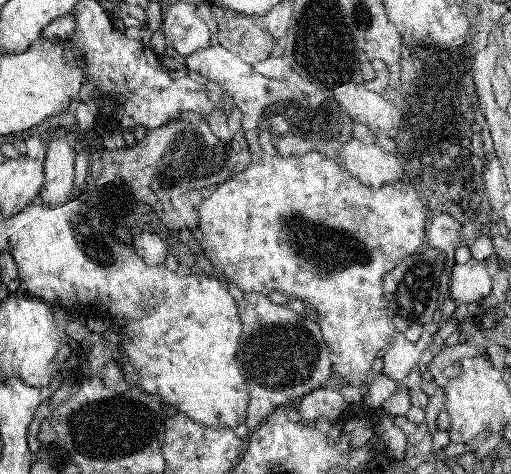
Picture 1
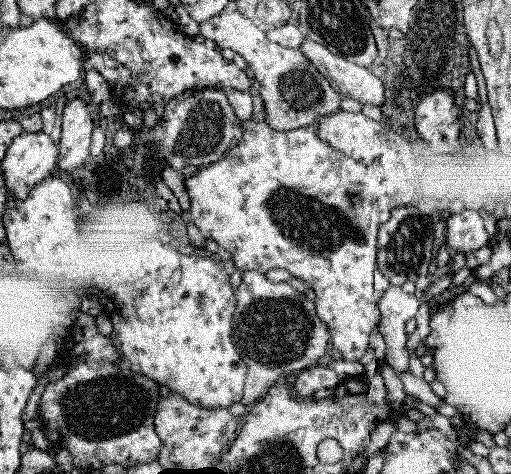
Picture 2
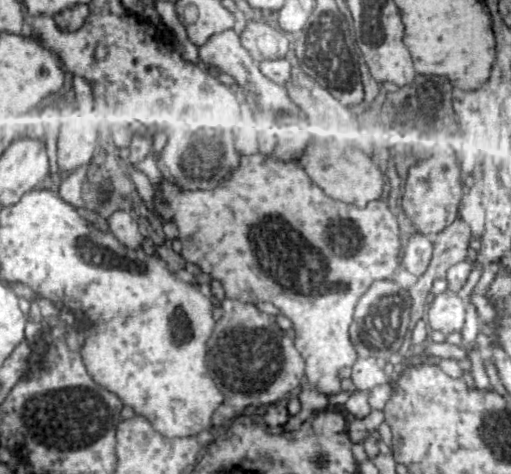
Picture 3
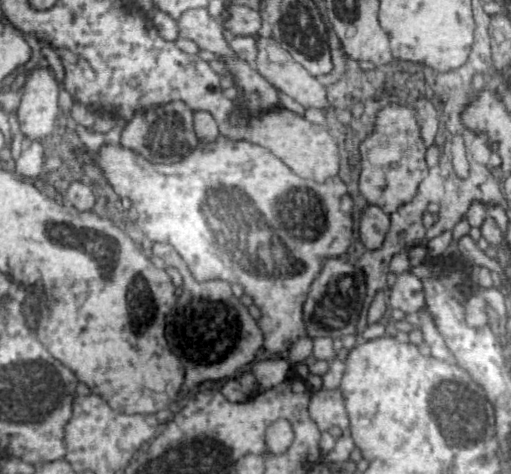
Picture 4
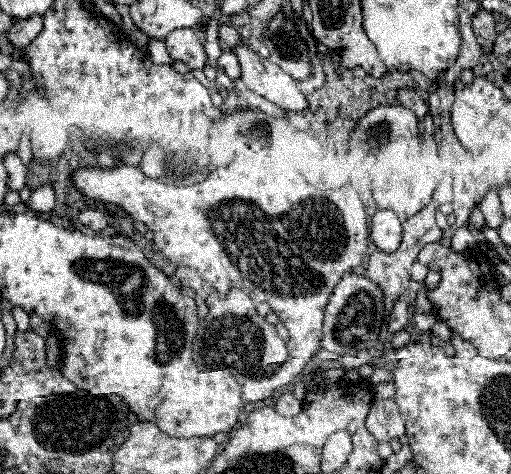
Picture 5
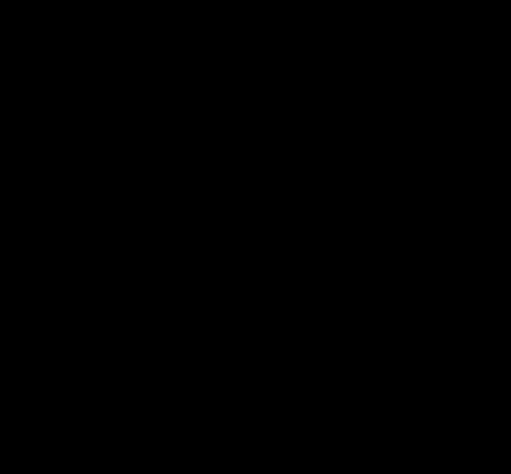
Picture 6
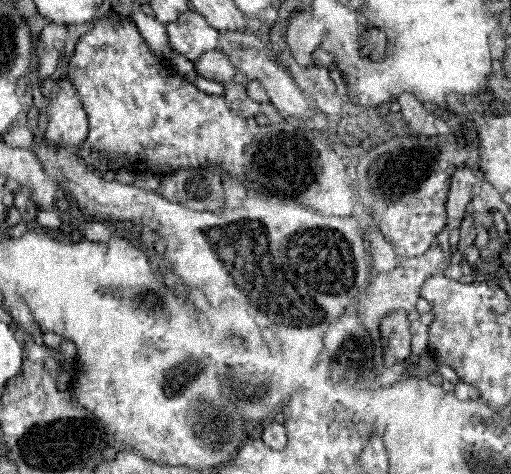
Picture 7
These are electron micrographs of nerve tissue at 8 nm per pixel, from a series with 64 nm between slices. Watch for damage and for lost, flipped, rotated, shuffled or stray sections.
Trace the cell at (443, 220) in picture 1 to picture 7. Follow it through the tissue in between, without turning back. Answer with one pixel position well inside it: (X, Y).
(384, 258)

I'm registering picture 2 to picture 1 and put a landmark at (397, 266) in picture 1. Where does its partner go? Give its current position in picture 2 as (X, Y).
(392, 218)

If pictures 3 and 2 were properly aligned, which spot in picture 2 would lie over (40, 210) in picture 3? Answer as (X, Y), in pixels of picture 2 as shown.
(49, 203)

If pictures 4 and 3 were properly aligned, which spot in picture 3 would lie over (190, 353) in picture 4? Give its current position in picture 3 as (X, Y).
(231, 377)

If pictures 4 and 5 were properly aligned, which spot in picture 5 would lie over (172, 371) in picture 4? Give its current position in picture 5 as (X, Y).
(226, 391)

